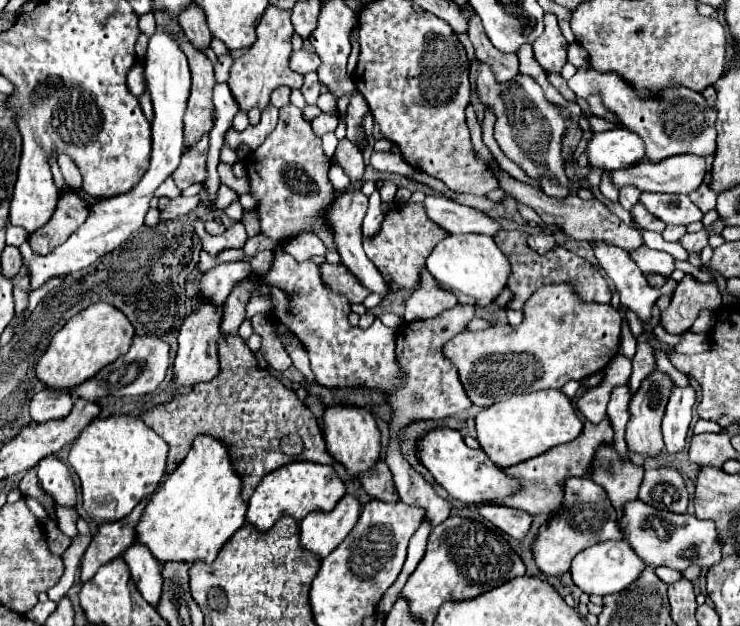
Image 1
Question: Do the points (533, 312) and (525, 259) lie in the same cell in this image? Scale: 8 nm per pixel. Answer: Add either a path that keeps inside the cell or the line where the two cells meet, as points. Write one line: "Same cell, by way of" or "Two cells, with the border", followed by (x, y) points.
Two cells, with the border (523, 311), (524, 304), (530, 298), (531, 293), (536, 292), (542, 286), (561, 283), (571, 284), (573, 291), (582, 302), (610, 305)

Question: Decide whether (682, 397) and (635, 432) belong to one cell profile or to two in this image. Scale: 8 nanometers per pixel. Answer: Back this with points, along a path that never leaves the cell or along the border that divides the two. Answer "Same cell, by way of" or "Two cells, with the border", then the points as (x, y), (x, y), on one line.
Two cells, with the border (665, 448), (661, 425), (672, 390), (676, 386)

